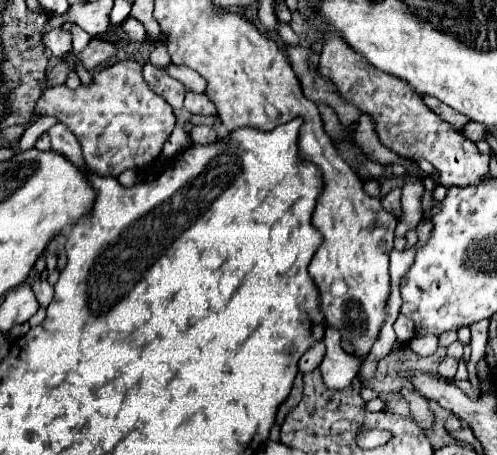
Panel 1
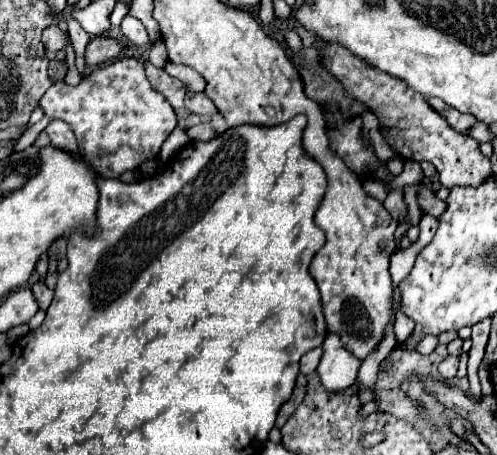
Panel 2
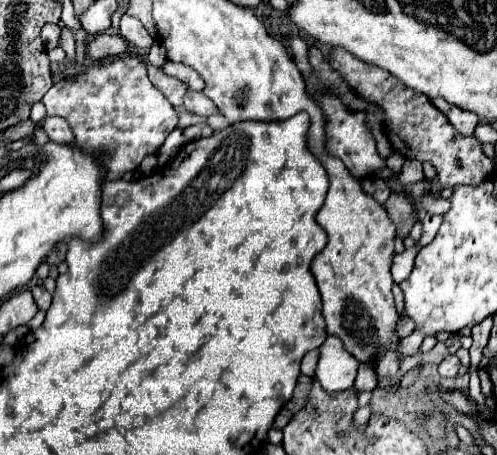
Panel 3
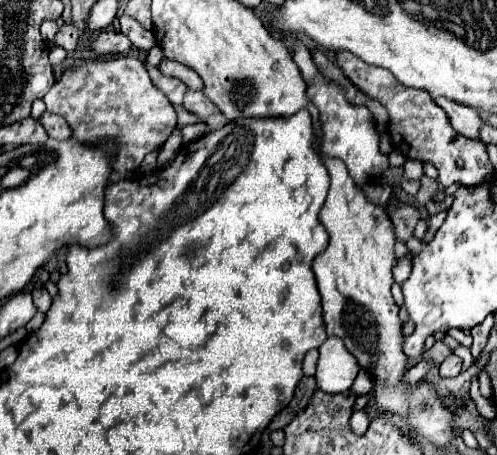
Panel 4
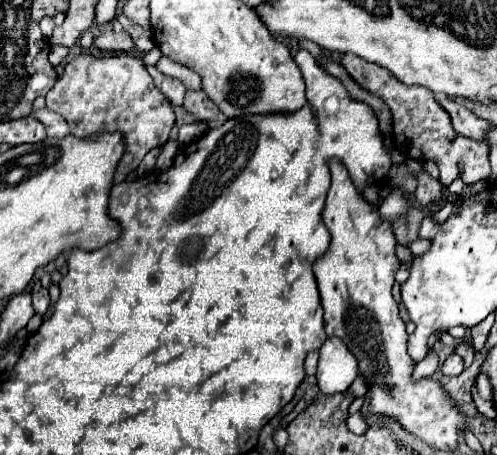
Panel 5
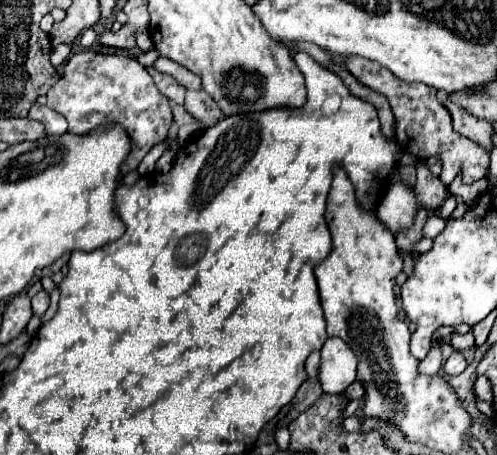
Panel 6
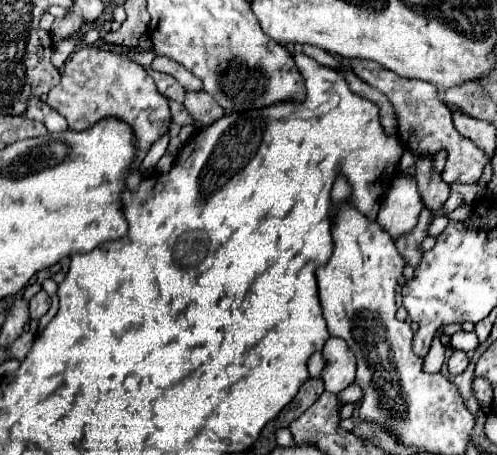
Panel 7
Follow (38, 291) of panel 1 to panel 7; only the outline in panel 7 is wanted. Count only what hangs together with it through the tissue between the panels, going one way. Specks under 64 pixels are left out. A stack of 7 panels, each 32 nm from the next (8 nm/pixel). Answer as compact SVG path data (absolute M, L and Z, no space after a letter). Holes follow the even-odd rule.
M40 290L40 292L30 300L30 318L32 318L32 320L40 320L40 318L48 312L48 308L50 308L50 296L48 296L44 290Z

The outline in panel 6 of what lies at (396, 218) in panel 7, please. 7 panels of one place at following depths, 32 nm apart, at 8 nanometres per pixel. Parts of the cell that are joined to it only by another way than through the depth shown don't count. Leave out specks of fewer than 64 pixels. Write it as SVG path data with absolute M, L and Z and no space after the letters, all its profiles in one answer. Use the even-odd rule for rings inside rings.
M398 180L390 186L386 196L382 198L376 214L378 220L396 236L396 232L402 232L404 228L412 226L412 220L416 218L416 210L420 210L420 204L416 200L414 188Z

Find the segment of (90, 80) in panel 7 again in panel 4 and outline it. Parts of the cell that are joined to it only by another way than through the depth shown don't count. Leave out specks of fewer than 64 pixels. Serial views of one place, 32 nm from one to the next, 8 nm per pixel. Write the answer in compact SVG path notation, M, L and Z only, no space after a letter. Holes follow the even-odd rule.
M116 56L108 60L84 60L84 58L74 60L74 66L70 66L62 74L62 78L48 90L44 102L48 112L66 118L74 138L78 138L80 142L98 142L100 138L114 138L118 142L120 152L114 162L112 182L120 182L126 178L128 172L136 170L144 160L144 156L152 150L158 150L176 126L176 112L172 104L166 100L166 96L160 90L154 88L144 62L134 56Z

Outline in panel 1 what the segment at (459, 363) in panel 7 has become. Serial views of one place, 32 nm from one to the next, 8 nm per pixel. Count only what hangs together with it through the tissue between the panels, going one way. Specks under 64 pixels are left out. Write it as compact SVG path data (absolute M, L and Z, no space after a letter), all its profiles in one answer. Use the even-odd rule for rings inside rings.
M444 358L438 366L438 374L446 380L454 380L456 376L456 368L458 368L458 360L456 358Z

